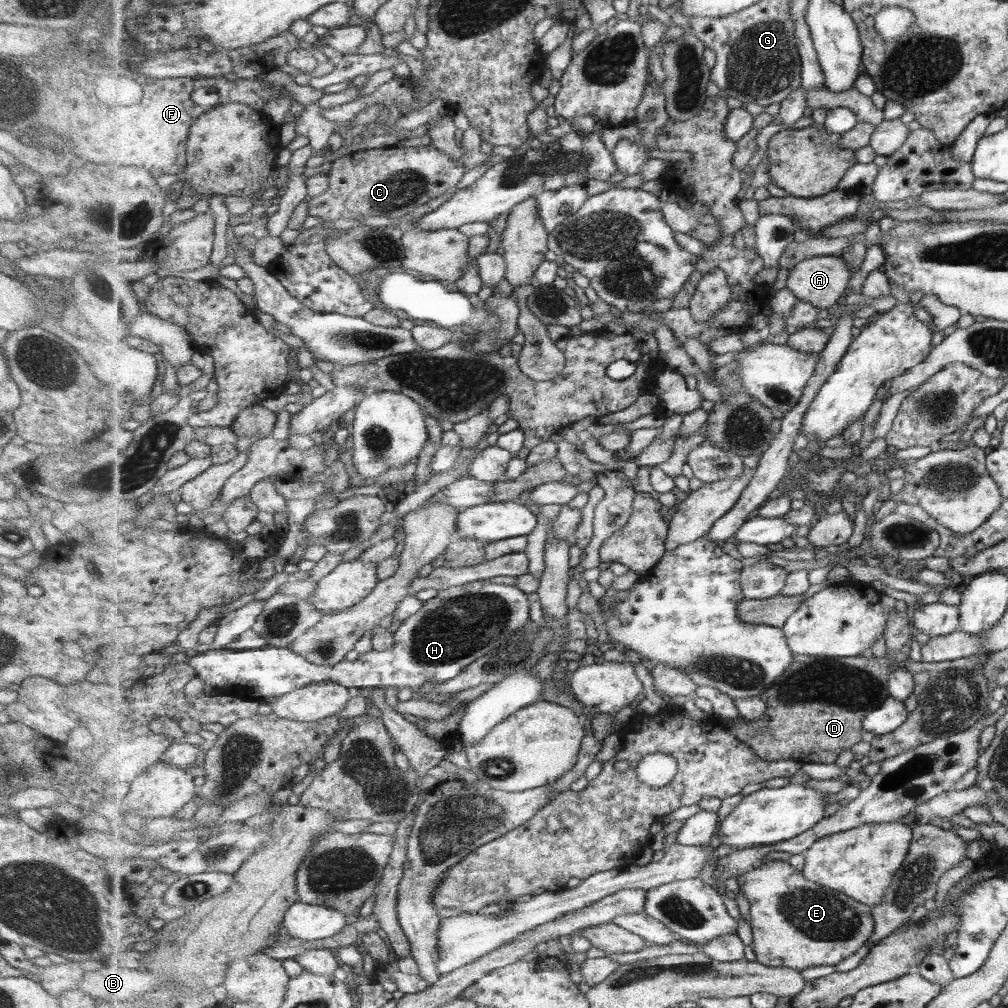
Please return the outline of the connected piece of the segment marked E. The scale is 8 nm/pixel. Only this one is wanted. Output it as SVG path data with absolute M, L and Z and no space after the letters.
M767 861L756 869L738 875L737 880L739 890L750 902L750 925L753 932L751 948L757 956L756 961L761 964L773 968L795 968L799 971L812 966L837 966L845 958L859 952L874 933L872 907L844 892L807 880L804 872L791 866L788 861Z

